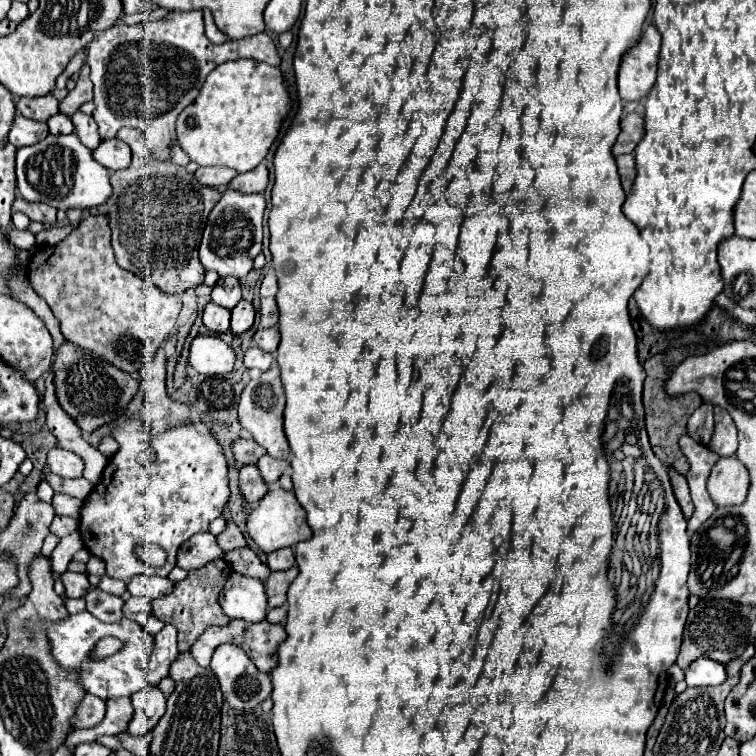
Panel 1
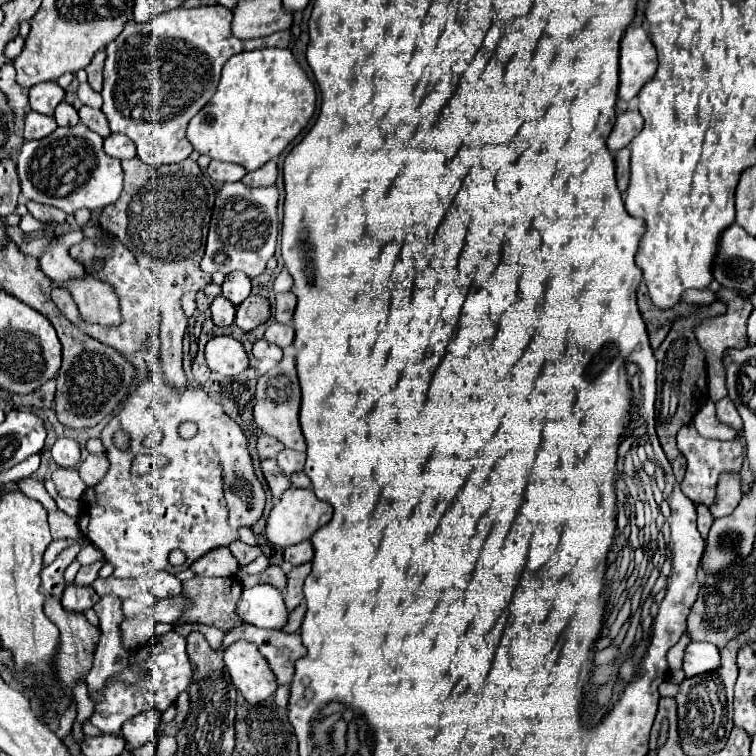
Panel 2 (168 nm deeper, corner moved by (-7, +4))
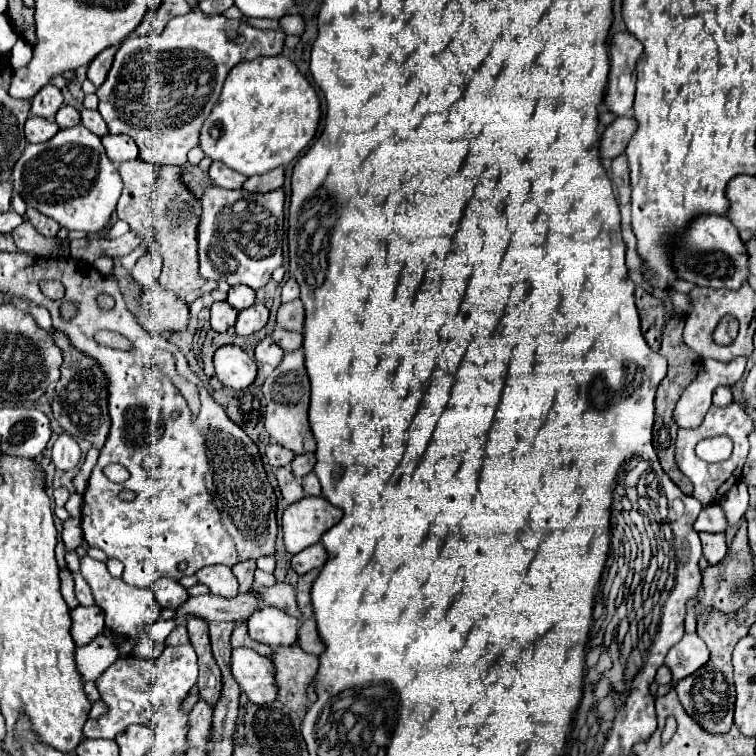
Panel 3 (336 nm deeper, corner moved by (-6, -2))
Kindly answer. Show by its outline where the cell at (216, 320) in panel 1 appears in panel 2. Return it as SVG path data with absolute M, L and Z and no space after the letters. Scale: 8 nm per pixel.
M217 296L211 302L209 310L211 310L211 318L217 326L231 326L235 320L235 306L223 296Z

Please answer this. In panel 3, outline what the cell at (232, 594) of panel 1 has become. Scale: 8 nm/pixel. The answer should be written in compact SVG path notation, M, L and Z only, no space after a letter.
M262 606L260 610L256 610L254 614L250 614L248 618L248 634L250 638L258 640L258 642L264 642L268 646L290 646L296 642L296 636L298 636L298 618L294 616L288 616L284 610L276 610L274 606Z

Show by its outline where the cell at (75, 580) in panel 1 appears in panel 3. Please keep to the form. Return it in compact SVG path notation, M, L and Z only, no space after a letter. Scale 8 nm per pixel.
M76 606L70 610L72 618L72 638L76 646L88 644L94 636L98 636L104 630L104 614L98 610L98 606Z

